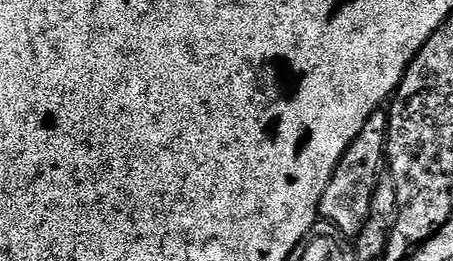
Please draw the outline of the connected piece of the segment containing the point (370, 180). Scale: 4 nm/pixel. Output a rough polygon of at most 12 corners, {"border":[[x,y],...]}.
{"border":[[388,115],[366,119],[326,191],[320,217],[355,239],[386,165]]}

